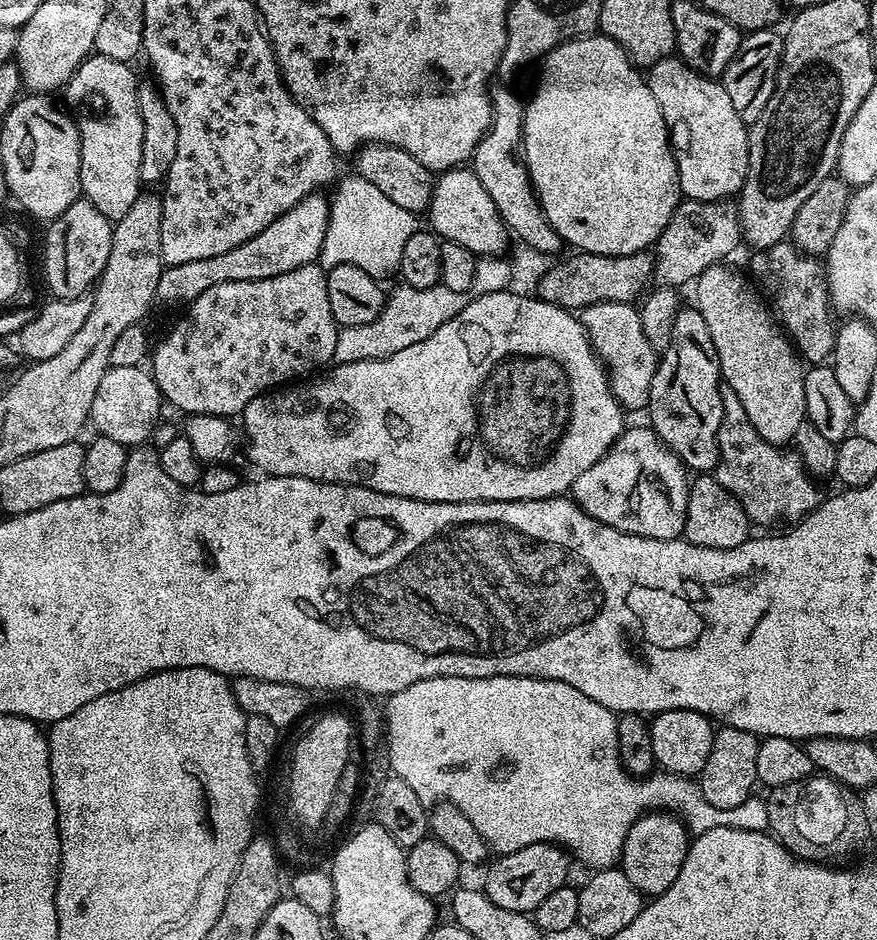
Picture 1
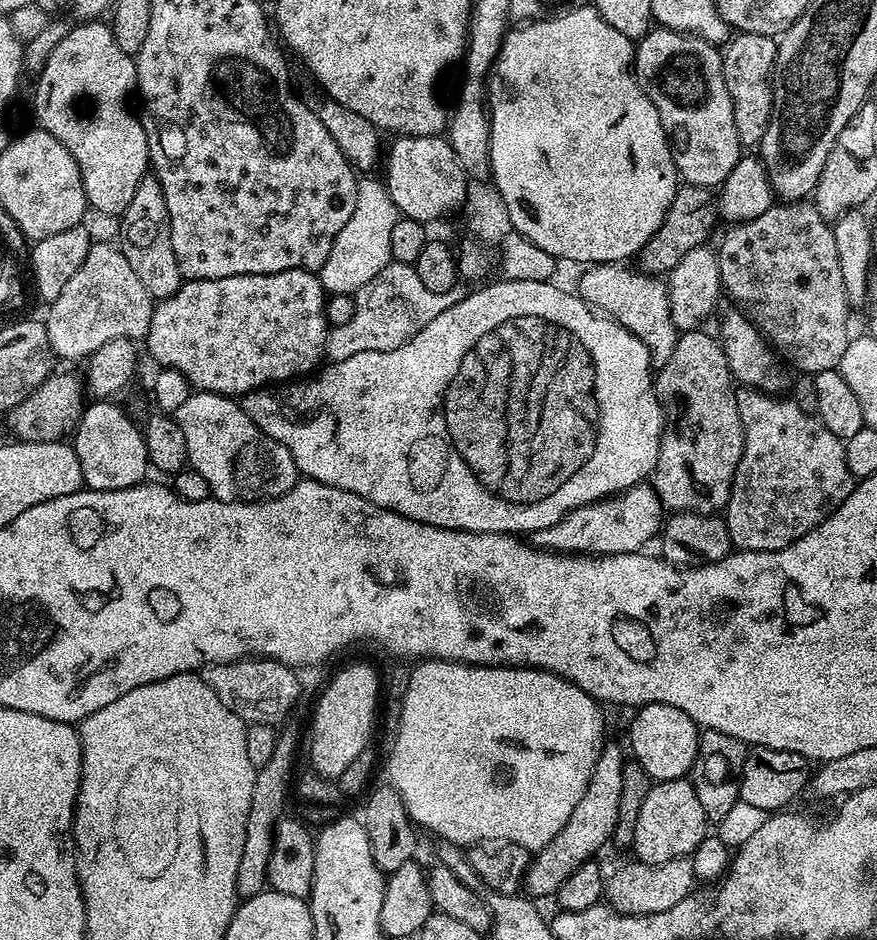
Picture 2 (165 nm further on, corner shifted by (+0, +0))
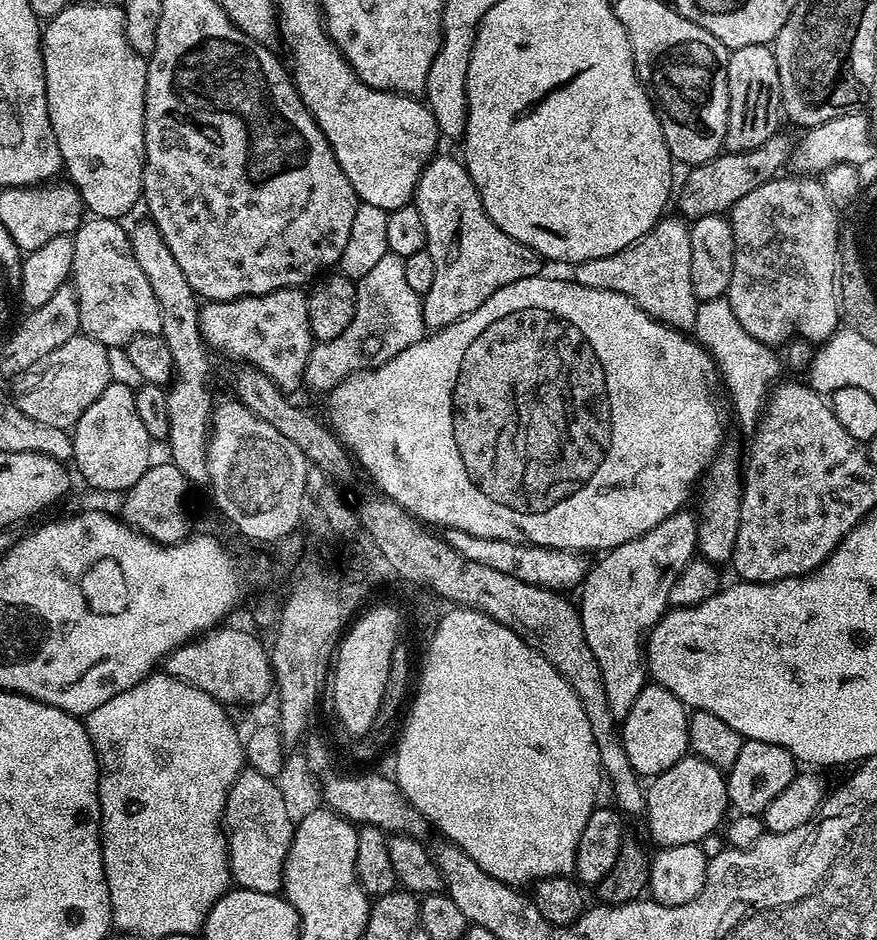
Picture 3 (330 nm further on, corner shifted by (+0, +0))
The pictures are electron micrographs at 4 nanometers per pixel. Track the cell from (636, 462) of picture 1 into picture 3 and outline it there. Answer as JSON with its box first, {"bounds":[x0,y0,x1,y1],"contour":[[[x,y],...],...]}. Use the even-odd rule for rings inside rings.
{"bounds":[442,528,590,590],"contour":[[[457,528],[447,529],[442,537],[453,550],[458,554],[462,554],[462,558],[470,558],[470,562],[478,562],[482,566],[491,566],[493,570],[498,570],[502,574],[510,574],[522,582],[538,584],[541,588],[551,588],[553,590],[568,590],[564,588],[579,589],[584,582],[584,575],[586,575],[590,567],[589,561],[584,561],[585,557],[578,552],[567,552],[557,548],[542,548],[533,544],[515,544],[514,542],[495,540],[494,538],[478,538],[474,534],[466,534]]]}

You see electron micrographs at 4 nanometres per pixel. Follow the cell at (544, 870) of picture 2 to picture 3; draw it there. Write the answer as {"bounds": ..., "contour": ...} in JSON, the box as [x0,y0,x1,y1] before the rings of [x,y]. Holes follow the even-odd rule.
{"bounds":[578,510,697,722],"contour":[[[681,510],[670,514],[670,518],[666,518],[662,522],[658,522],[658,526],[654,526],[654,530],[646,530],[646,534],[642,534],[638,538],[634,538],[630,542],[622,542],[622,546],[610,548],[607,552],[599,557],[597,564],[593,563],[589,567],[588,572],[584,575],[584,582],[578,589],[578,611],[580,613],[580,621],[582,622],[582,630],[586,634],[586,642],[590,646],[591,652],[594,653],[594,659],[598,661],[598,670],[602,670],[602,682],[606,686],[606,702],[610,702],[610,714],[614,716],[617,722],[622,722],[626,718],[626,714],[630,714],[630,706],[634,706],[634,698],[638,698],[638,694],[642,694],[646,683],[646,634],[651,632],[652,627],[660,621],[661,616],[669,611],[670,590],[674,586],[674,582],[682,574],[682,570],[686,567],[689,560],[697,555],[696,550],[696,525],[697,517],[688,513],[688,510]]]}

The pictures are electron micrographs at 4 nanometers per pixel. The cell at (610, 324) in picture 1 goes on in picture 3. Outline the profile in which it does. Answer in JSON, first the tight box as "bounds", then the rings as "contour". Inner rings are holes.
{"bounds":[570,218,698,334],"contour":[[[662,218],[646,235],[638,238],[638,242],[618,250],[618,254],[575,265],[570,276],[575,283],[587,288],[605,288],[626,294],[647,316],[688,334],[698,314],[698,301],[690,282],[692,229],[683,219],[668,219]]]}

